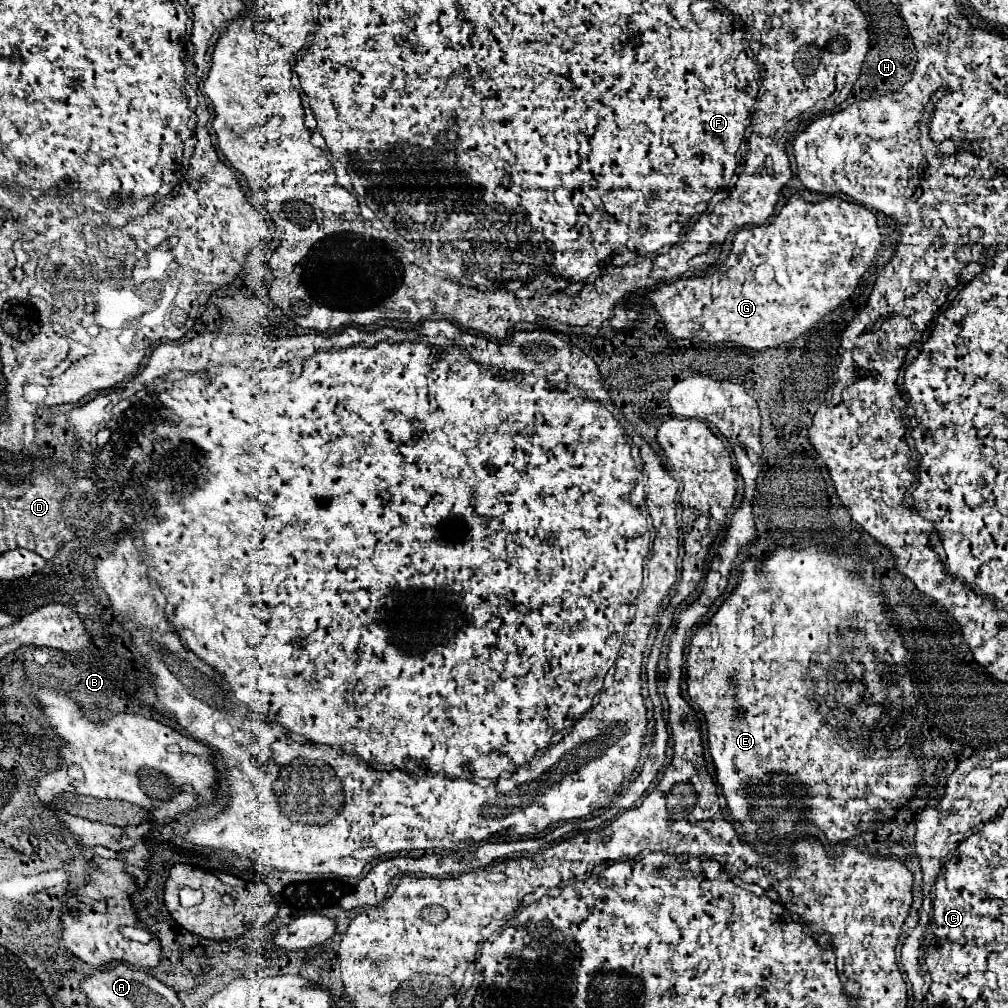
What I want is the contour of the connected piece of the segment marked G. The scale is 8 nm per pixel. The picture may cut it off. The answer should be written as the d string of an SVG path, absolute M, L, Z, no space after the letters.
M800 194L790 196L790 200L782 206L780 214L774 218L772 224L762 224L762 226L746 226L742 230L738 230L734 240L732 240L732 248L730 254L726 258L726 262L716 268L710 276L690 276L690 278L678 278L654 292L650 292L646 296L646 300L650 302L650 306L656 310L656 314L660 316L660 324L666 330L666 334L672 340L690 340L690 342L710 342L710 344L720 344L720 342L734 342L738 346L750 348L750 350L768 350L768 348L776 348L780 344L788 344L794 342L796 338L800 338L802 334L806 334L814 324L818 324L826 314L830 314L832 310L836 310L840 304L846 302L846 298L850 298L862 278L862 274L866 272L864 268L870 268L878 247L882 242L879 226L877 224L876 216L872 210L864 208L862 204L856 202L846 202L840 196L828 196L824 202L806 202Z

